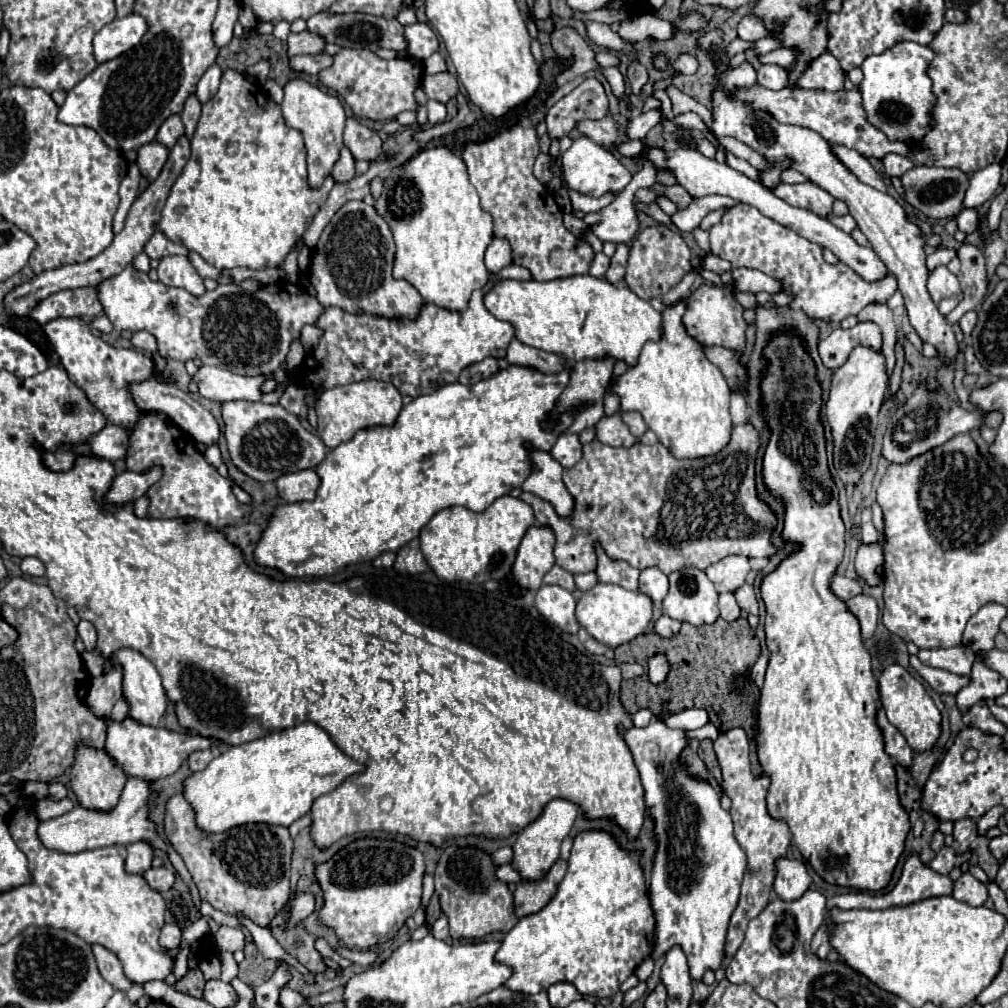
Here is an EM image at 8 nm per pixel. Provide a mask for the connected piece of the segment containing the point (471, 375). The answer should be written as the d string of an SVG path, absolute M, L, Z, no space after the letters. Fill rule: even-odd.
M486 358L482 362L466 366L460 374L460 382L462 384L474 384L474 382L480 382L480 380L492 376L494 372L498 372L498 360L496 358Z

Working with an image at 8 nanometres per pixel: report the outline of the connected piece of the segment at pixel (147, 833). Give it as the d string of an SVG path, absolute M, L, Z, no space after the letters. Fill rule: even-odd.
M128 778L126 786L120 794L118 804L112 810L88 810L82 806L76 806L72 812L52 818L50 822L40 822L38 836L42 844L50 850L58 852L84 852L94 850L102 846L112 844L132 844L136 840L146 840L154 844L154 848L164 848L164 840L160 838L156 824L150 820L150 800L154 796L152 792L154 782L144 778Z

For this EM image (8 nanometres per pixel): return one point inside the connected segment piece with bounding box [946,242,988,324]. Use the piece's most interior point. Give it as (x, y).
(972, 275)

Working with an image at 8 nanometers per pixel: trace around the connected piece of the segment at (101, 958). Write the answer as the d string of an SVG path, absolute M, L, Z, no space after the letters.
M94 944L92 950L94 950L96 962L98 962L98 970L100 970L102 978L104 978L106 982L110 982L116 990L128 992L128 990L134 986L134 982L130 982L130 980L124 976L122 962L118 960L118 956L116 956L114 952L110 952L108 948L100 946L100 944Z

